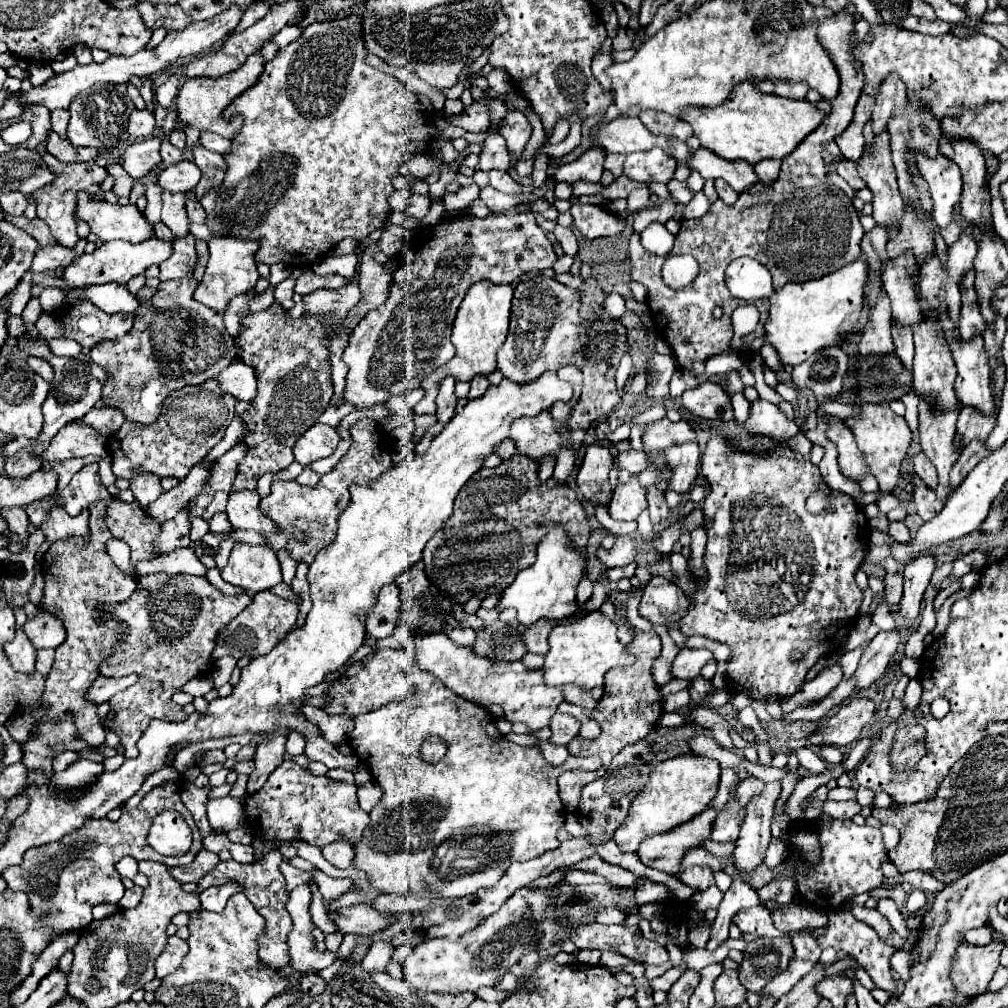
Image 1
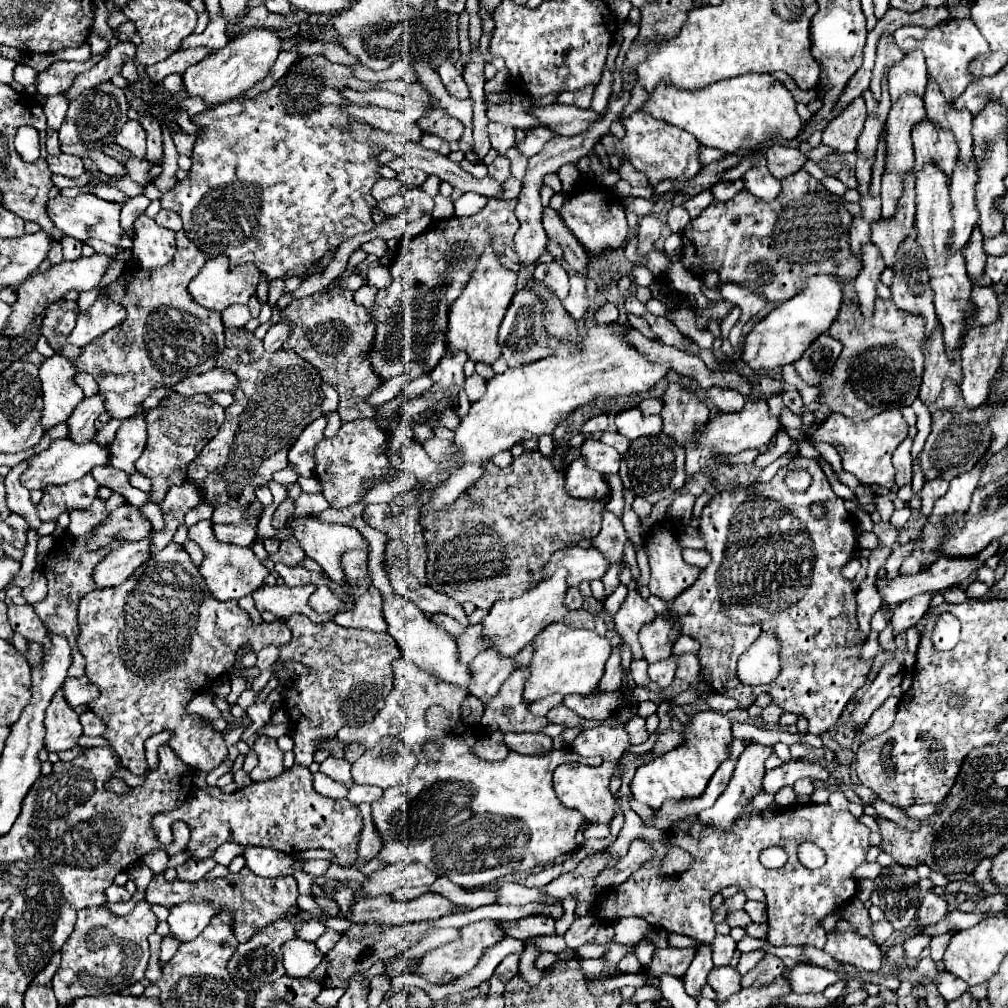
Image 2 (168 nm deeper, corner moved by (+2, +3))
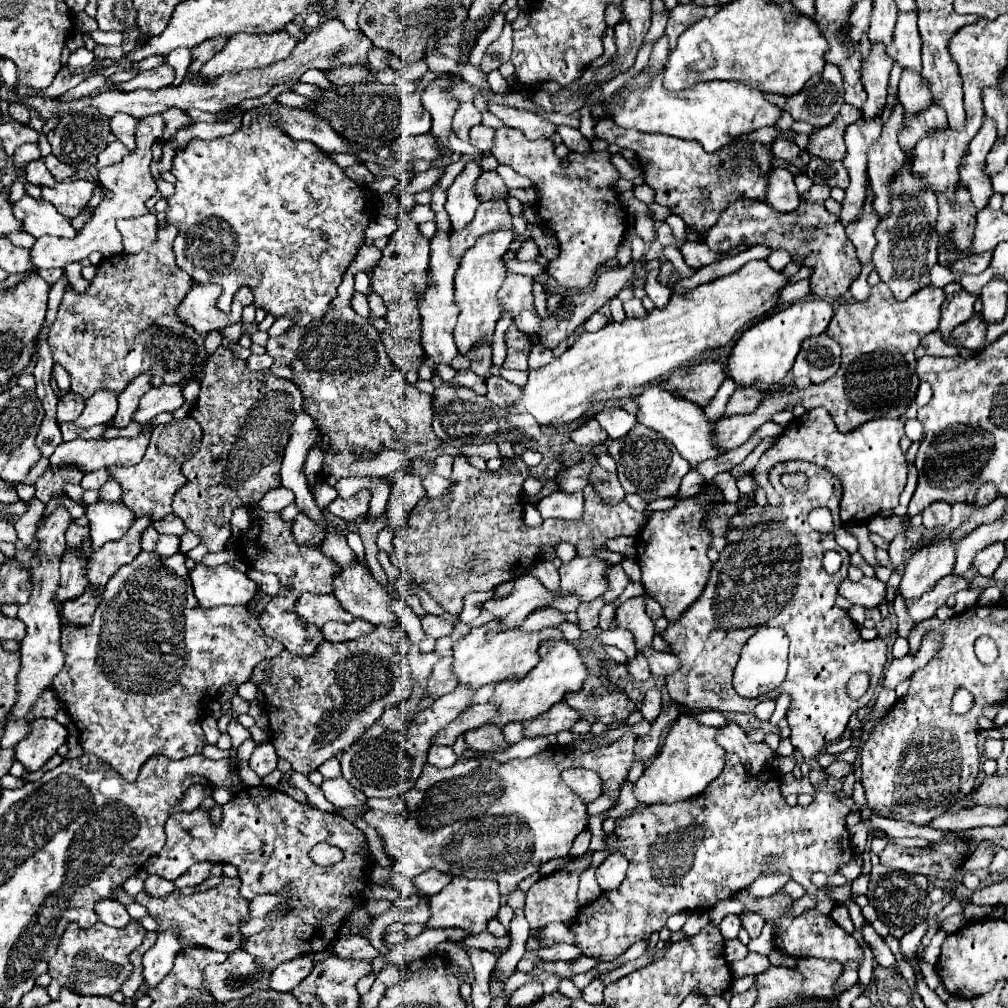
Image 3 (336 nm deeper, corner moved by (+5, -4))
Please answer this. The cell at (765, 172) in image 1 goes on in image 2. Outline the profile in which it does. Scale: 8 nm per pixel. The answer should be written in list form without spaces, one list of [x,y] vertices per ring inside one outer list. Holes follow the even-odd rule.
[[[773,145],[765,151],[767,159],[767,169],[775,179],[781,179],[789,173],[795,173],[795,169],[801,169],[805,165],[805,155],[795,149],[795,147],[785,147],[785,145]]]

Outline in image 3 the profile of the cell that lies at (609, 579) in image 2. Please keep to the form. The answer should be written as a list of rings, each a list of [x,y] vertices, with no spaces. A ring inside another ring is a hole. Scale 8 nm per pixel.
[[[596,598],[596,600],[588,602],[588,604],[580,604],[578,606],[578,610],[576,610],[576,614],[578,614],[578,628],[582,632],[598,628],[598,612],[600,612],[602,606],[604,606],[604,598]]]

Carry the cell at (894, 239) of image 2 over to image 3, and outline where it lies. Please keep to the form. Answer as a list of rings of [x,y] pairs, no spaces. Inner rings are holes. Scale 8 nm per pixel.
[[[896,96],[892,114],[884,124],[880,138],[876,140],[876,144],[868,148],[868,178],[876,194],[874,206],[880,218],[888,216],[890,212],[890,198],[892,198],[888,192],[888,184],[892,182],[890,176],[894,176],[900,170],[906,158],[906,154],[898,144],[898,132],[902,128],[902,122],[904,122],[904,108]]]

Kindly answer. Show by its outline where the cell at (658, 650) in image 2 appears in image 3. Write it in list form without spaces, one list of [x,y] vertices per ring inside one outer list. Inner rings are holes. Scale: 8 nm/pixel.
[[[636,654],[636,658],[626,664],[626,670],[634,680],[648,680],[650,678],[648,660],[644,660],[644,656],[640,656],[640,654]]]

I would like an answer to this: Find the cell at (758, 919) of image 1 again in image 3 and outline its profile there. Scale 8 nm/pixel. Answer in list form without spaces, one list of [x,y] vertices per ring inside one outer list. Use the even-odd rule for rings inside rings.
[[[728,914],[728,916],[720,922],[720,932],[726,936],[726,940],[736,938],[740,928],[742,928],[742,922],[740,922],[740,918],[738,918],[736,914]]]

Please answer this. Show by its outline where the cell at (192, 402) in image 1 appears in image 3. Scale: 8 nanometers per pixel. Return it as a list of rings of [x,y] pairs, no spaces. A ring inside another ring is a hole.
[[[186,416],[184,420],[174,420],[170,424],[160,424],[154,428],[150,446],[144,454],[144,458],[130,466],[108,466],[108,474],[112,480],[116,480],[122,486],[122,502],[134,512],[136,518],[148,516],[154,522],[162,520],[164,516],[172,514],[172,496],[176,490],[184,484],[184,476],[180,474],[180,466],[192,458],[194,444],[200,444],[200,426],[192,420],[192,416]]]

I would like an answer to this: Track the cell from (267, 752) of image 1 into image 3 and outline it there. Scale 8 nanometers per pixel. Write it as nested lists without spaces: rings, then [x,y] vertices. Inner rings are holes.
[[[264,742],[264,744],[256,746],[256,750],[250,756],[250,768],[260,778],[274,772],[276,764],[278,764],[278,754],[276,754],[276,748],[272,748],[272,742]]]

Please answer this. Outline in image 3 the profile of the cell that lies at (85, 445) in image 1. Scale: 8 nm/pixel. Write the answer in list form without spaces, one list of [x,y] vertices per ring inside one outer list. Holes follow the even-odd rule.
[[[98,390],[86,400],[86,408],[78,416],[76,424],[82,428],[106,424],[108,420],[114,418],[116,410],[118,410],[118,394],[112,390]]]

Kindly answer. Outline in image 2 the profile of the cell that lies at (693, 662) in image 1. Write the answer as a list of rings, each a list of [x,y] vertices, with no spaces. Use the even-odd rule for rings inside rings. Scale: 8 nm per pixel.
[[[671,655],[663,661],[657,661],[657,663],[651,663],[649,665],[649,677],[651,681],[655,681],[659,687],[667,687],[673,683],[675,679],[675,669],[677,669],[677,655]]]

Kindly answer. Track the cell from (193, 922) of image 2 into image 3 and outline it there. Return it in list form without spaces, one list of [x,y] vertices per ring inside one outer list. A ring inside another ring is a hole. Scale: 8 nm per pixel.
[[[164,932],[164,936],[158,936],[156,944],[142,956],[142,964],[144,964],[142,990],[144,992],[160,984],[160,980],[170,972],[172,960],[176,958],[178,952],[180,952],[180,946],[176,940],[176,932]]]

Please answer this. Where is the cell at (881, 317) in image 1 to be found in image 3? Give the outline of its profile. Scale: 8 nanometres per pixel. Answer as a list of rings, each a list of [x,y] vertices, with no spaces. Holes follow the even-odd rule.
[[[868,186],[868,196],[866,196],[866,202],[864,202],[864,208],[862,208],[858,220],[848,224],[848,228],[846,228],[846,236],[854,244],[856,254],[862,264],[868,264],[872,260],[872,250],[876,248],[874,228],[878,226],[880,220],[878,220],[876,210],[872,208],[872,202],[874,202],[874,192]]]

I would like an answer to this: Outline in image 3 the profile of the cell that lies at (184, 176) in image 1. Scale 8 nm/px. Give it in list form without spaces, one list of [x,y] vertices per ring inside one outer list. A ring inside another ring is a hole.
[[[114,114],[110,118],[110,130],[116,136],[116,140],[120,140],[122,144],[126,144],[128,148],[134,148],[136,120],[132,120],[130,116],[124,116],[124,114]]]

